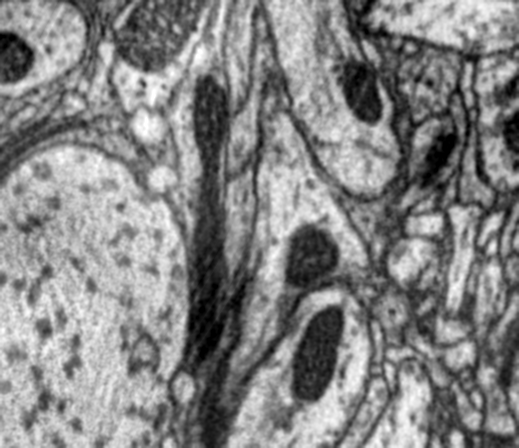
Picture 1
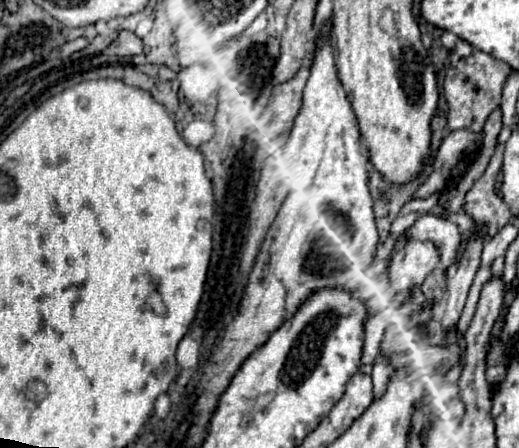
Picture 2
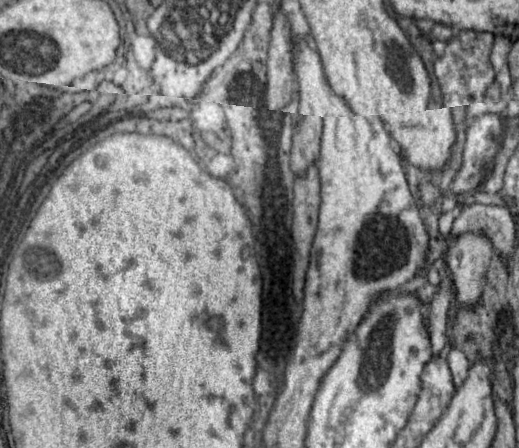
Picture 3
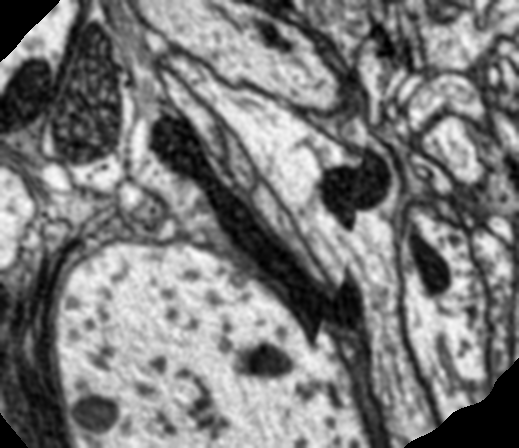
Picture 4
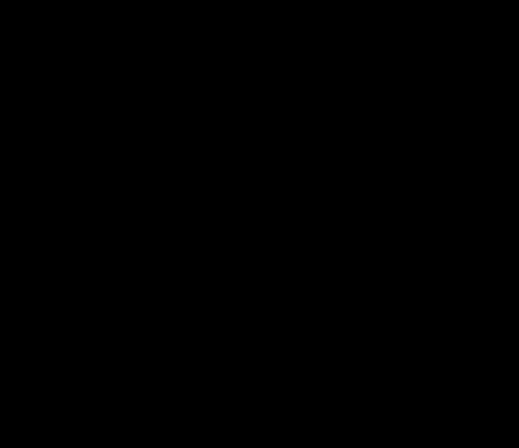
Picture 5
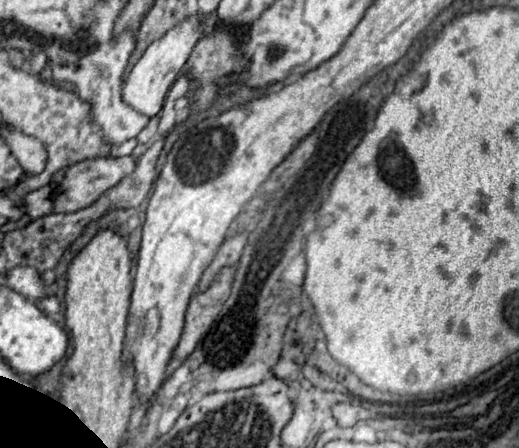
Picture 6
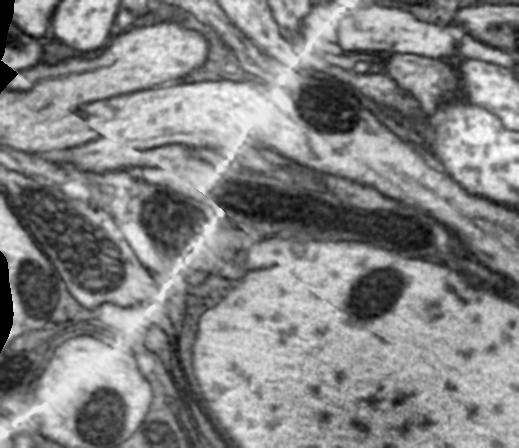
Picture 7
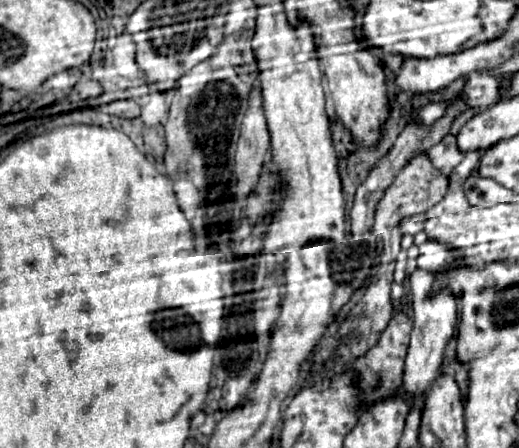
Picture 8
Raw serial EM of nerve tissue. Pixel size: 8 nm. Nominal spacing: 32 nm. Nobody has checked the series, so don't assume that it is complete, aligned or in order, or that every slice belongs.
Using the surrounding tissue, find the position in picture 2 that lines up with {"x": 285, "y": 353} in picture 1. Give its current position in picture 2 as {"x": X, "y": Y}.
{"x": 281, "y": 337}

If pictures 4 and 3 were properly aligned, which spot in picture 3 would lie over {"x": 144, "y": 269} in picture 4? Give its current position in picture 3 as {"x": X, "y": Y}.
{"x": 183, "y": 182}

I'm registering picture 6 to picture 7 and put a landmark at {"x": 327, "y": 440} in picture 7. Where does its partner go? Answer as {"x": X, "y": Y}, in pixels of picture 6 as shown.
{"x": 499, "y": 284}

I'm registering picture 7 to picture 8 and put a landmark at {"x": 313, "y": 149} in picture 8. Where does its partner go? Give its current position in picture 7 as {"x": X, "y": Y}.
{"x": 196, "y": 104}

